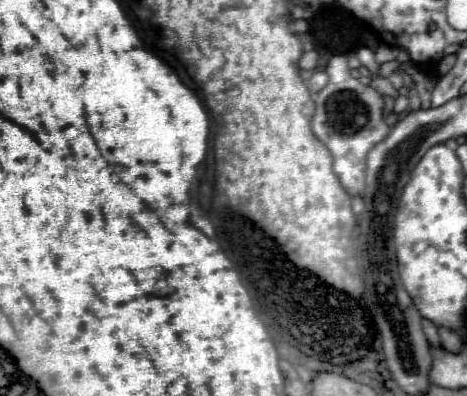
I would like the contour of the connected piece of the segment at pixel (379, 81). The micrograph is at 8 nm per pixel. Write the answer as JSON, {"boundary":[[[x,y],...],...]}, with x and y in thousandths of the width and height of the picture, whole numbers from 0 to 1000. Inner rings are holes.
{"boundary":[[[797,194],[792,215],[797,215],[814,240],[835,240],[835,245],[848,245],[848,240],[852,240],[852,230],[848,230],[848,225],[835,215],[835,205],[822,199],[822,194]]]}

